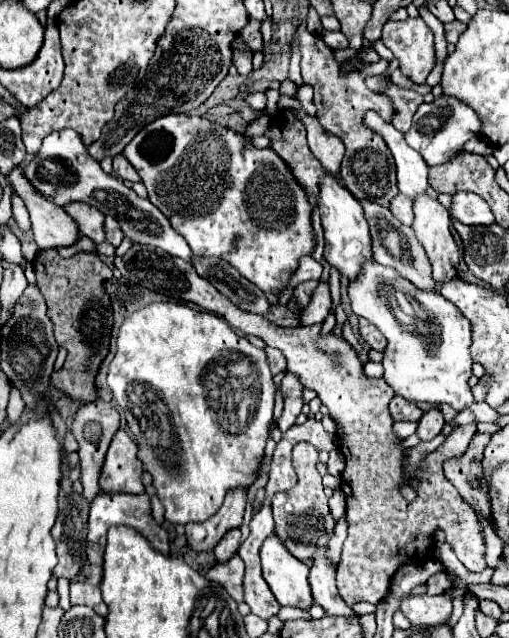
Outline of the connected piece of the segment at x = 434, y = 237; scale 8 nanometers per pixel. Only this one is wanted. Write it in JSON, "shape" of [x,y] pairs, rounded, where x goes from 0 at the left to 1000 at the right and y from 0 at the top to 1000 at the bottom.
{"shape":[[[839,303],[823,306],[811,318],[811,331],[815,331],[815,346],[811,346],[811,362],[823,375],[823,381],[831,384],[831,390],[839,393],[839,403],[847,409],[847,434],[855,437],[859,450],[866,450],[870,444],[886,440],[898,431],[898,418],[902,418],[902,406],[906,406],[906,393],[886,368],[886,340],[878,334],[878,328],[851,309],[843,309]]]}

